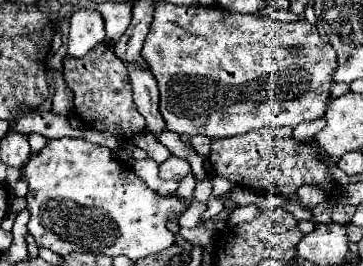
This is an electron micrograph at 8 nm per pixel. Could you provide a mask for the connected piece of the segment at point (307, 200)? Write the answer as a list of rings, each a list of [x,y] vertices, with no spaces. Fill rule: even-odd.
[[[301,185],[301,189],[297,189],[299,193],[299,199],[301,199],[301,205],[305,209],[311,209],[315,205],[319,205],[321,201],[327,199],[325,195],[325,189],[319,187],[319,185]]]

